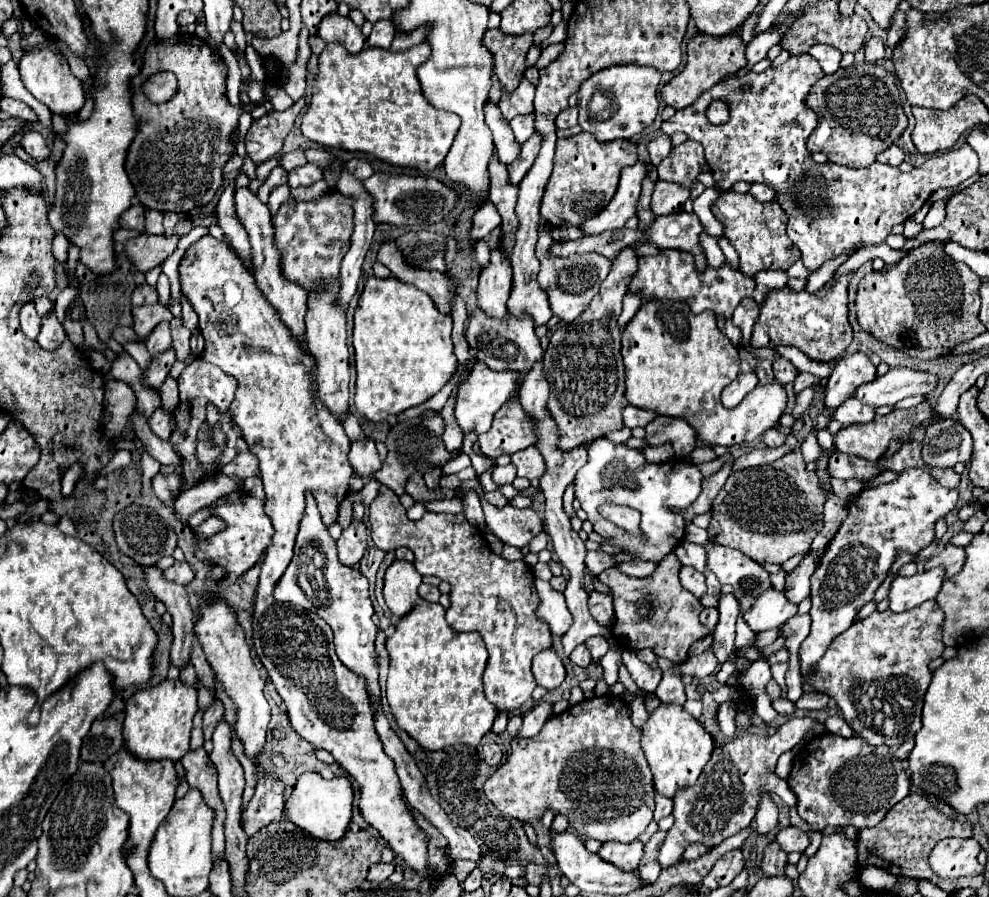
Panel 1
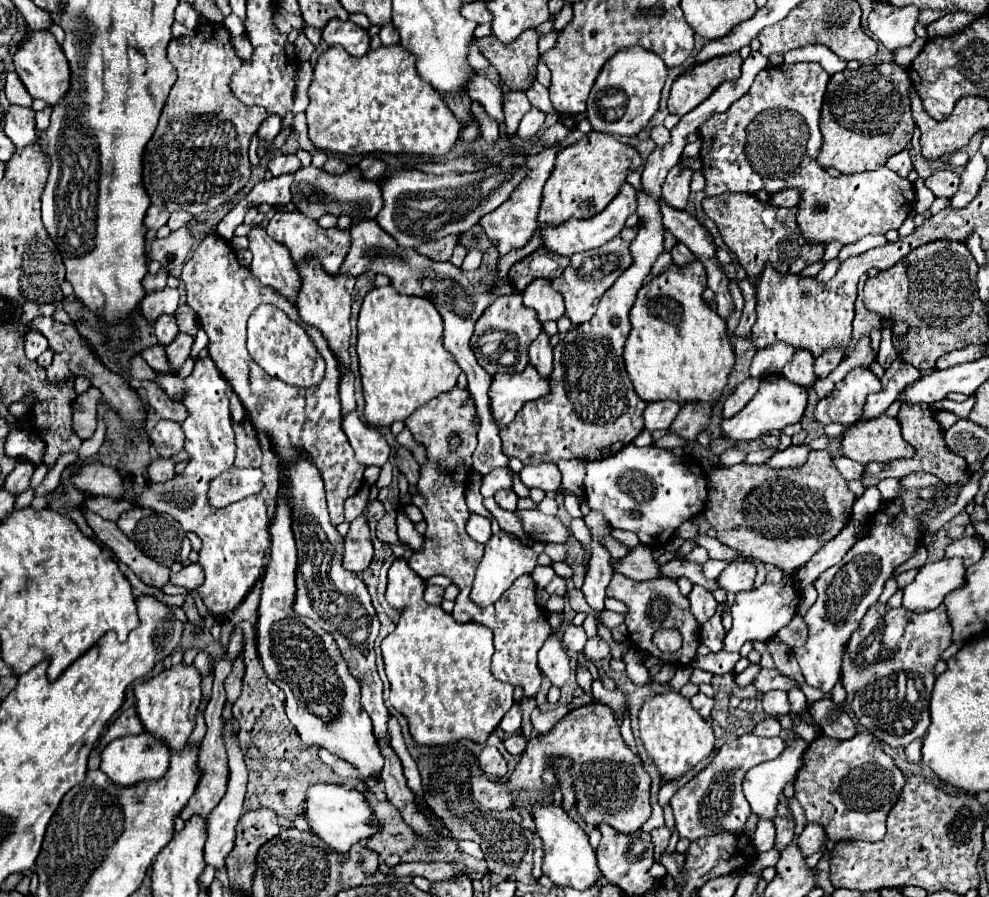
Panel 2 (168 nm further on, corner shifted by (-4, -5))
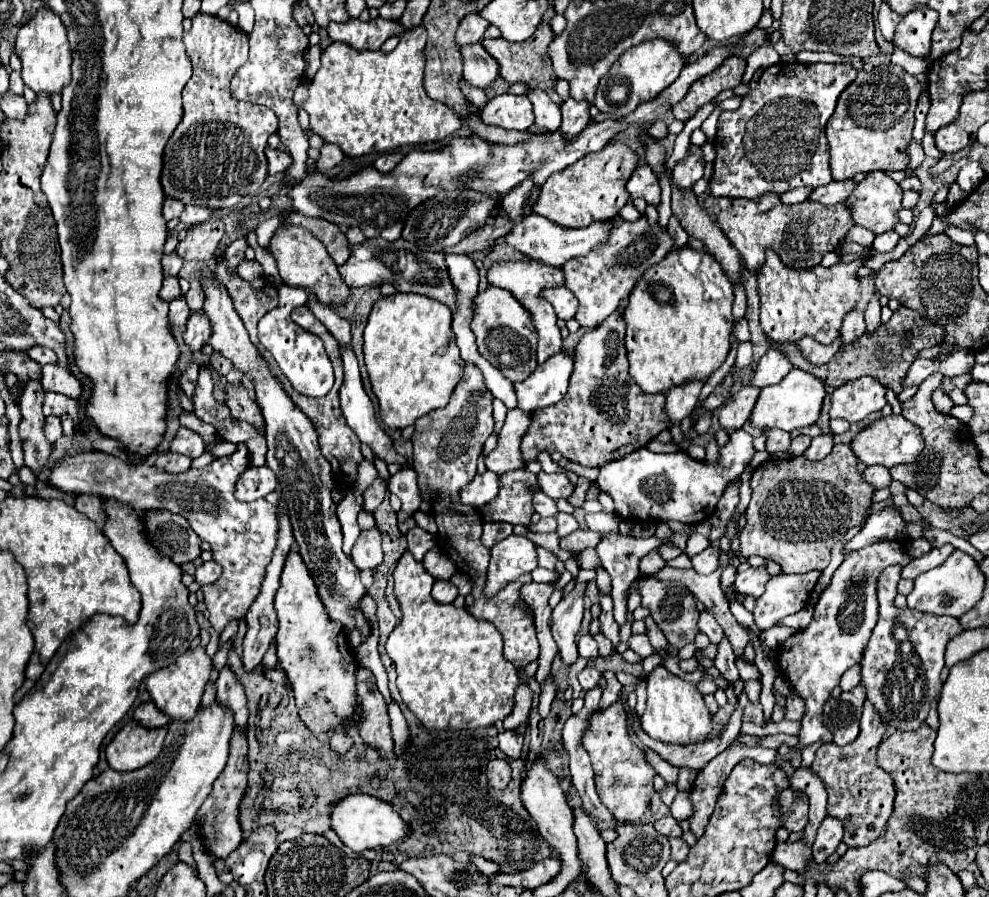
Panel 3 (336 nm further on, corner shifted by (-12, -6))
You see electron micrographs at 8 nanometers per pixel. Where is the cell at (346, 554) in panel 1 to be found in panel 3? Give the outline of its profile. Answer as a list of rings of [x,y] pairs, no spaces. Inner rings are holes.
[[[377,528],[361,530],[361,534],[351,550],[351,560],[359,570],[367,570],[367,568],[373,570],[383,562],[381,534]]]

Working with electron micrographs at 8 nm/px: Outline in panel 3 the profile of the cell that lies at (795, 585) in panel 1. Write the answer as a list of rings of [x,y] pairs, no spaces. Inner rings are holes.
[[[887,506],[885,510],[871,514],[865,522],[865,526],[843,546],[843,556],[847,556],[853,550],[861,550],[869,544],[875,544],[879,540],[889,538],[907,538],[905,534],[905,522],[901,520],[899,512],[893,506]]]

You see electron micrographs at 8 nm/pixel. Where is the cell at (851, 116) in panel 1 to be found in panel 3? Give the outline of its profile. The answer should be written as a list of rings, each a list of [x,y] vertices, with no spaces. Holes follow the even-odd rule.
[[[885,64],[883,68],[875,68],[871,72],[861,70],[857,78],[845,88],[837,100],[837,108],[827,122],[827,140],[831,148],[831,172],[835,180],[847,180],[861,172],[871,170],[905,170],[909,164],[909,142],[913,140],[913,126],[915,126],[915,108],[921,90],[927,88],[927,74],[909,76],[901,66]]]

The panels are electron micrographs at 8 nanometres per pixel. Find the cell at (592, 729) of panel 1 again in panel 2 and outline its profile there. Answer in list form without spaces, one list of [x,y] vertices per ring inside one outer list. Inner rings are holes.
[[[589,703],[585,707],[571,709],[559,721],[559,725],[553,727],[551,733],[533,735],[507,785],[489,781],[485,775],[473,777],[471,781],[473,797],[487,809],[503,811],[515,803],[515,791],[509,793],[507,789],[535,787],[535,789],[553,793],[553,789],[549,789],[541,779],[541,773],[545,769],[545,761],[553,763],[557,755],[565,755],[571,761],[573,789],[577,795],[577,811],[581,813],[587,825],[597,827],[599,823],[607,823],[607,825],[613,825],[619,833],[635,833],[649,819],[651,777],[643,769],[641,759],[621,739],[619,725],[613,717],[613,711],[603,703]]]

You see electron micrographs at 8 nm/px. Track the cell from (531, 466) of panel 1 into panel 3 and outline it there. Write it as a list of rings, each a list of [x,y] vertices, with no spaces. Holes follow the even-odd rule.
[[[539,472],[537,482],[539,482],[539,488],[553,500],[569,498],[571,492],[573,492],[573,486],[571,486],[571,482],[567,480],[567,476],[563,472],[555,472],[555,474]]]

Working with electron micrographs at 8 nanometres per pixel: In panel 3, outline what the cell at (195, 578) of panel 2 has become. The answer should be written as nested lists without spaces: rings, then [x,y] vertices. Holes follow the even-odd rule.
[[[211,560],[211,562],[203,562],[203,564],[197,568],[197,572],[195,572],[195,582],[199,582],[201,586],[203,586],[203,584],[211,584],[211,582],[215,582],[219,576],[221,576],[221,566]]]

